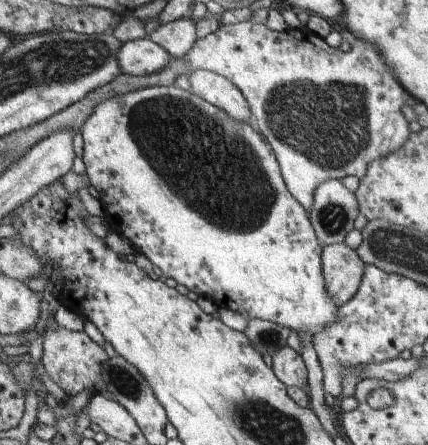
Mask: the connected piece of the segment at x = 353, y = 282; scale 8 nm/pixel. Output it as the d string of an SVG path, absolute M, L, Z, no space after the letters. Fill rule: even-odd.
M344 241L322 246L321 258L326 292L336 306L342 307L358 292L366 264L358 256L357 250Z

